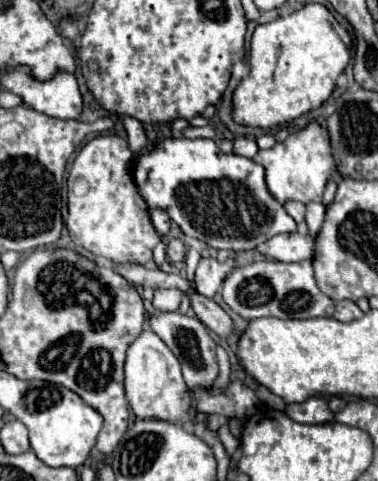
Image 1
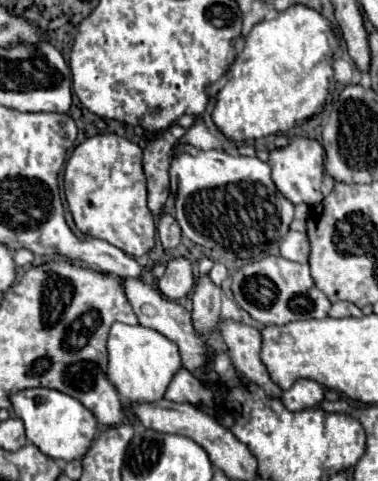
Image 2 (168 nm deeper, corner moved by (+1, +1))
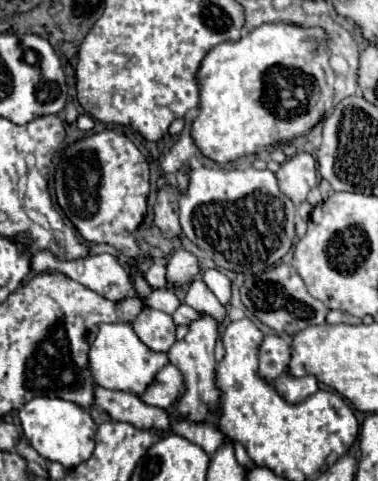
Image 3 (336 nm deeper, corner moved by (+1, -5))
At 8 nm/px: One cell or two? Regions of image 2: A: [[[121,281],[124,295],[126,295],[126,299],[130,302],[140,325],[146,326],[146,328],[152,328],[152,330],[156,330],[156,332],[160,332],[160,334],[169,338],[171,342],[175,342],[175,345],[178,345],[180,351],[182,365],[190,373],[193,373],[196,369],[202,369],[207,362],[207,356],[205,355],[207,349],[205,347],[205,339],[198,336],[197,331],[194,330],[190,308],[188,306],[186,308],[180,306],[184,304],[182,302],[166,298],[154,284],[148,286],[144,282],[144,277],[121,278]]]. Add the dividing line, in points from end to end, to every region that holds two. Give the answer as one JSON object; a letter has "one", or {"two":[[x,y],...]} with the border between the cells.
{"A":"one"}

